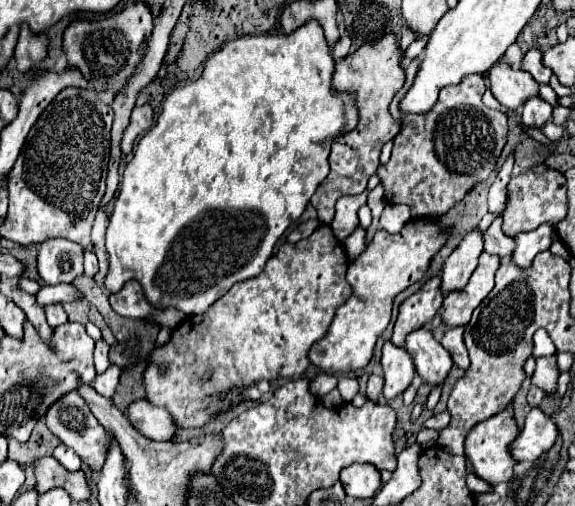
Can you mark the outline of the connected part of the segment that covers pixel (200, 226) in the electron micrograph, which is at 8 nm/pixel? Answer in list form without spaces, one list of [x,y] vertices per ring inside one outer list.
[[[309,20],[305,22],[305,26],[293,30],[293,34],[257,34],[257,36],[241,36],[233,42],[227,42],[223,48],[219,48],[215,54],[207,58],[205,68],[195,82],[183,88],[175,88],[165,98],[157,124],[151,126],[147,134],[137,142],[133,150],[133,158],[127,162],[125,172],[121,176],[119,198],[115,200],[113,214],[107,228],[109,274],[105,278],[105,284],[109,292],[121,290],[121,286],[127,280],[135,278],[143,286],[145,298],[153,306],[157,308],[175,306],[191,316],[191,314],[203,314],[233,284],[261,274],[265,268],[265,262],[269,260],[273,252],[275,242],[289,228],[289,224],[295,222],[303,214],[305,206],[309,204],[309,198],[313,196],[321,180],[327,178],[329,174],[327,156],[329,156],[329,148],[333,140],[357,128],[359,112],[355,106],[355,98],[351,92],[335,92],[331,88],[333,70],[335,70],[335,60],[323,36],[321,24],[317,20]]]

